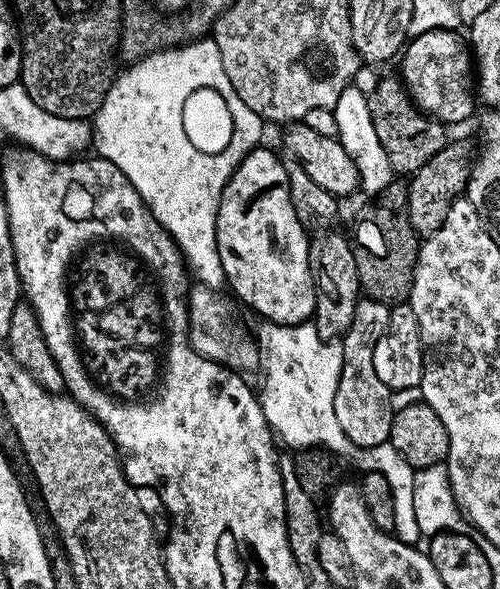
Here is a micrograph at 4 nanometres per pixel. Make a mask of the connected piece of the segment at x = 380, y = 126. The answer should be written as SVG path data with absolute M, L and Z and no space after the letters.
M400 78L381 79L374 85L373 91L368 92L371 119L374 121L375 130L386 150L387 157L393 166L394 172L412 173L418 171L439 149L443 149L447 142L446 124L436 120L431 115L426 115L409 95L404 82Z

